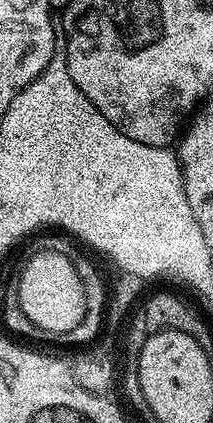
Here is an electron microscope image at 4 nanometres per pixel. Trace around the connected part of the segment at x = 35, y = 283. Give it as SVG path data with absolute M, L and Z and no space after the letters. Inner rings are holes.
M38 252L22 268L16 289L19 305L42 334L61 334L80 326L86 313L84 286L71 257L65 252Z

